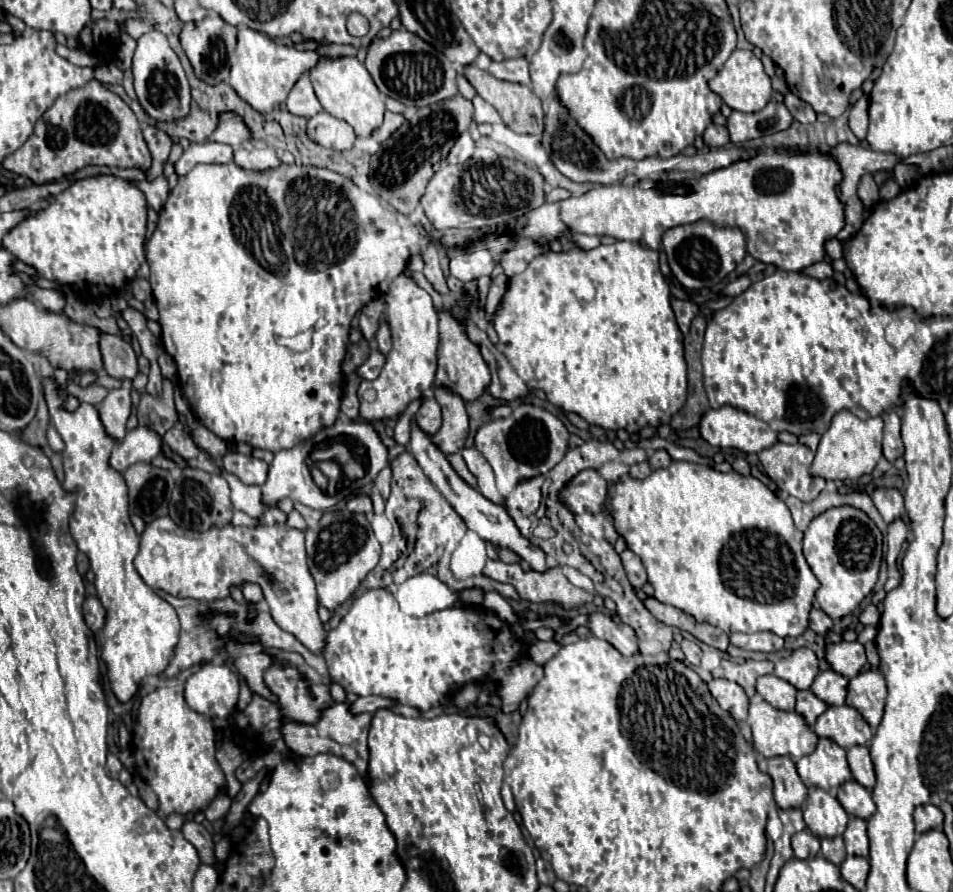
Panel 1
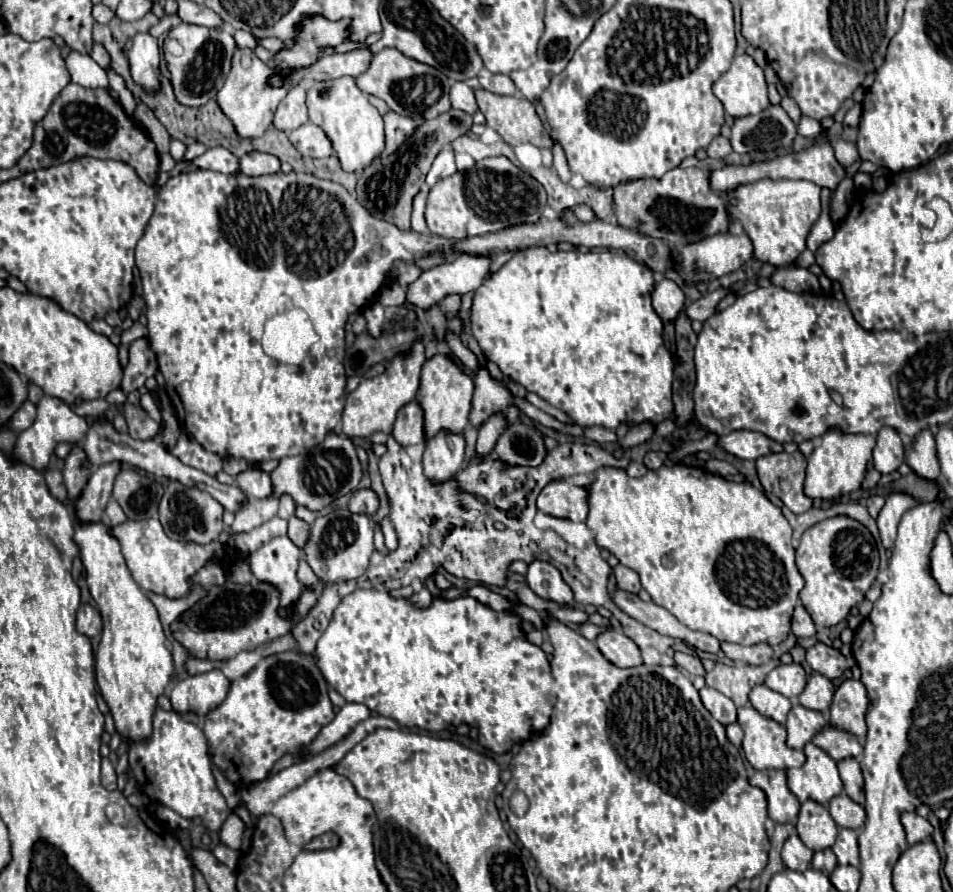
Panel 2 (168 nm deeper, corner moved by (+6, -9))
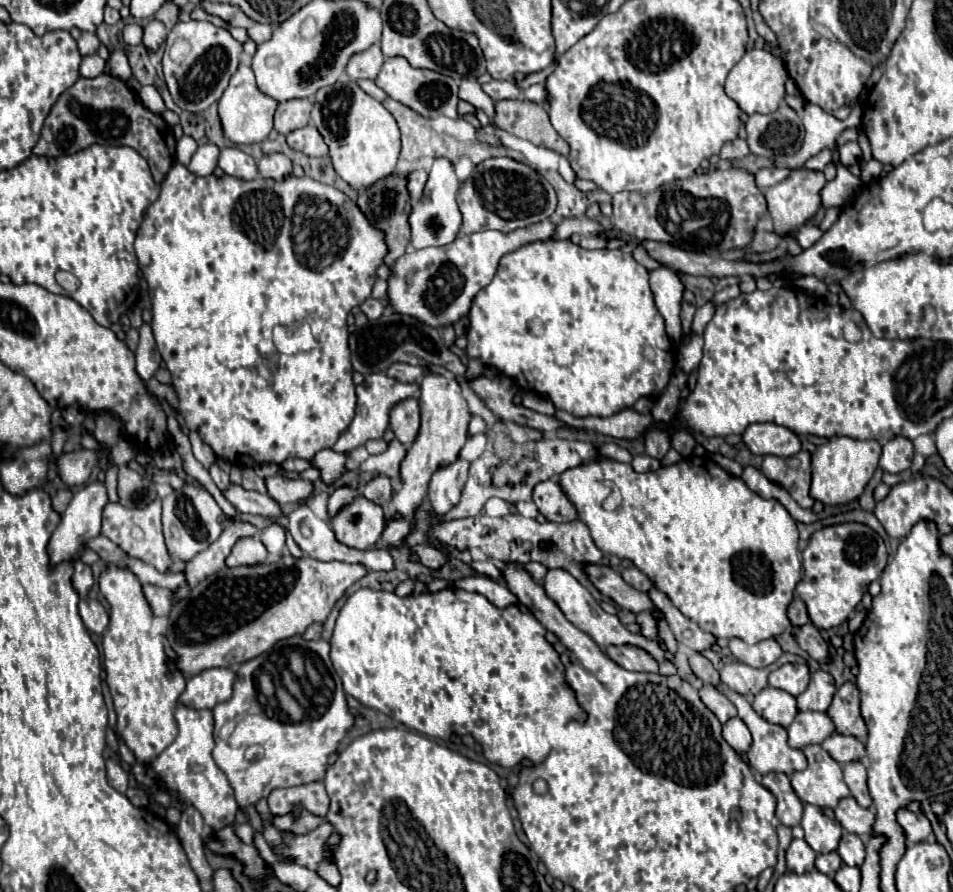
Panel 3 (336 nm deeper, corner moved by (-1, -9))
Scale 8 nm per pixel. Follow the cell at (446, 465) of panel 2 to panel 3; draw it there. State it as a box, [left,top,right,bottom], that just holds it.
[428,460,468,516]

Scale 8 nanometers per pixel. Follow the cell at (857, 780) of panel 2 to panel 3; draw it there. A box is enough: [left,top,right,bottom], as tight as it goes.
[844,762,872,808]

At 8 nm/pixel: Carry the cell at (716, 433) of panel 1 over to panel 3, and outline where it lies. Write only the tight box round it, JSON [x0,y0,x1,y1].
[744,424,802,456]

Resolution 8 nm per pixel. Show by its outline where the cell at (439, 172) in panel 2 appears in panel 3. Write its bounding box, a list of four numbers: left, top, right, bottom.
[408,158,462,250]

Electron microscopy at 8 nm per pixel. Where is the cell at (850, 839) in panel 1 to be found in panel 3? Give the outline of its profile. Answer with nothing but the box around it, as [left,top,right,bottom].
[838,832,864,866]

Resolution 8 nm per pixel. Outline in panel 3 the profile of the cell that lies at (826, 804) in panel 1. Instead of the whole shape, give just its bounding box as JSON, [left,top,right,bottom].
[801,804,842,854]

